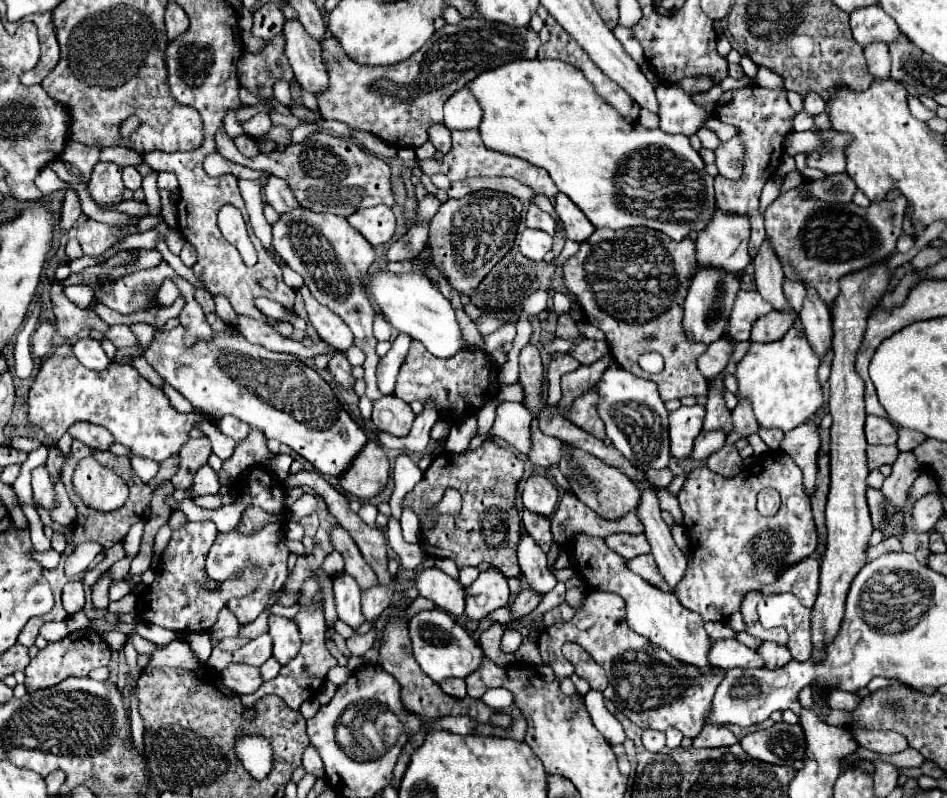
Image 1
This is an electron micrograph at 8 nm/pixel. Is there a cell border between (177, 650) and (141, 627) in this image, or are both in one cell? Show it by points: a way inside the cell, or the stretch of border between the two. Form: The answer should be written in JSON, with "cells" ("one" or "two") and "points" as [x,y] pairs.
{"cells":"two","points":[[133,633],[141,635],[152,641],[152,643],[161,646],[169,645],[172,641],[183,638]]}

